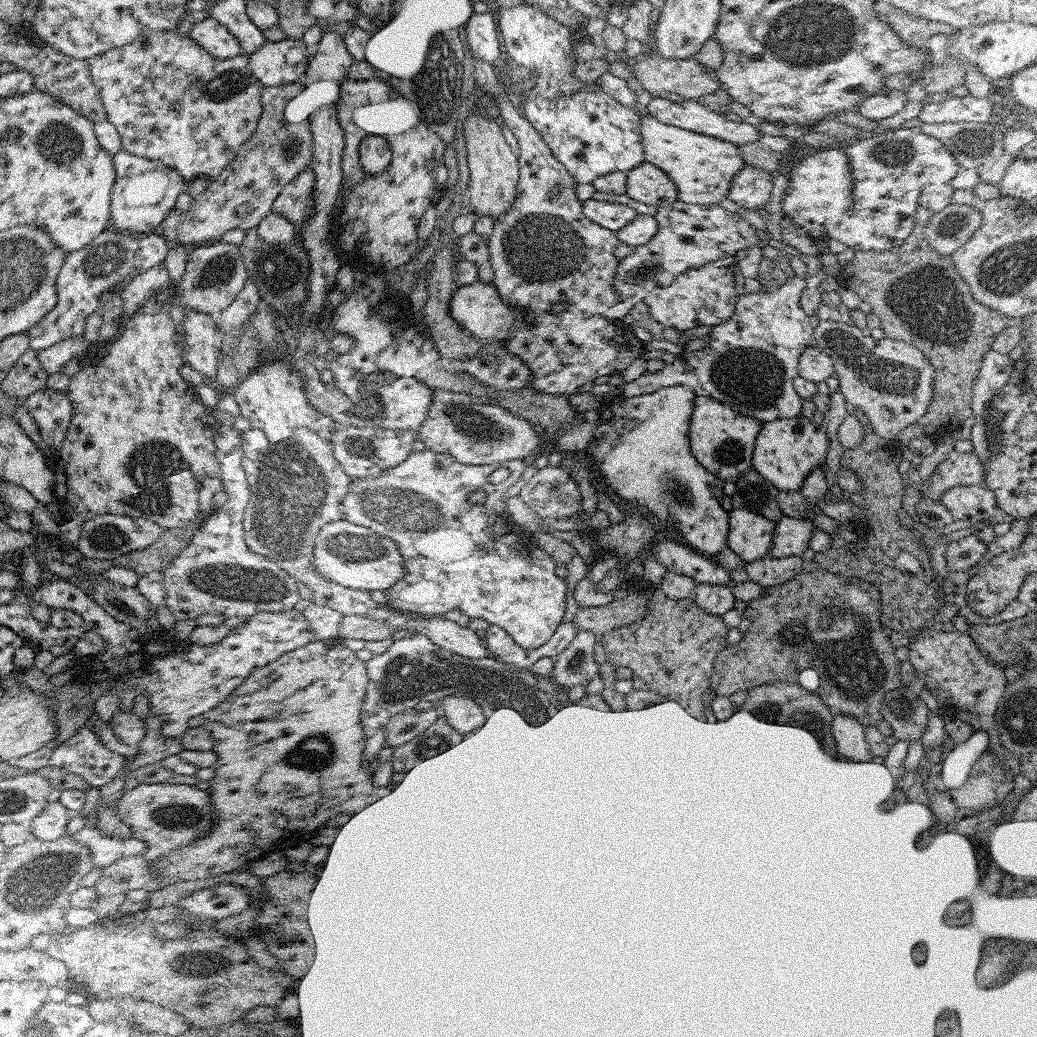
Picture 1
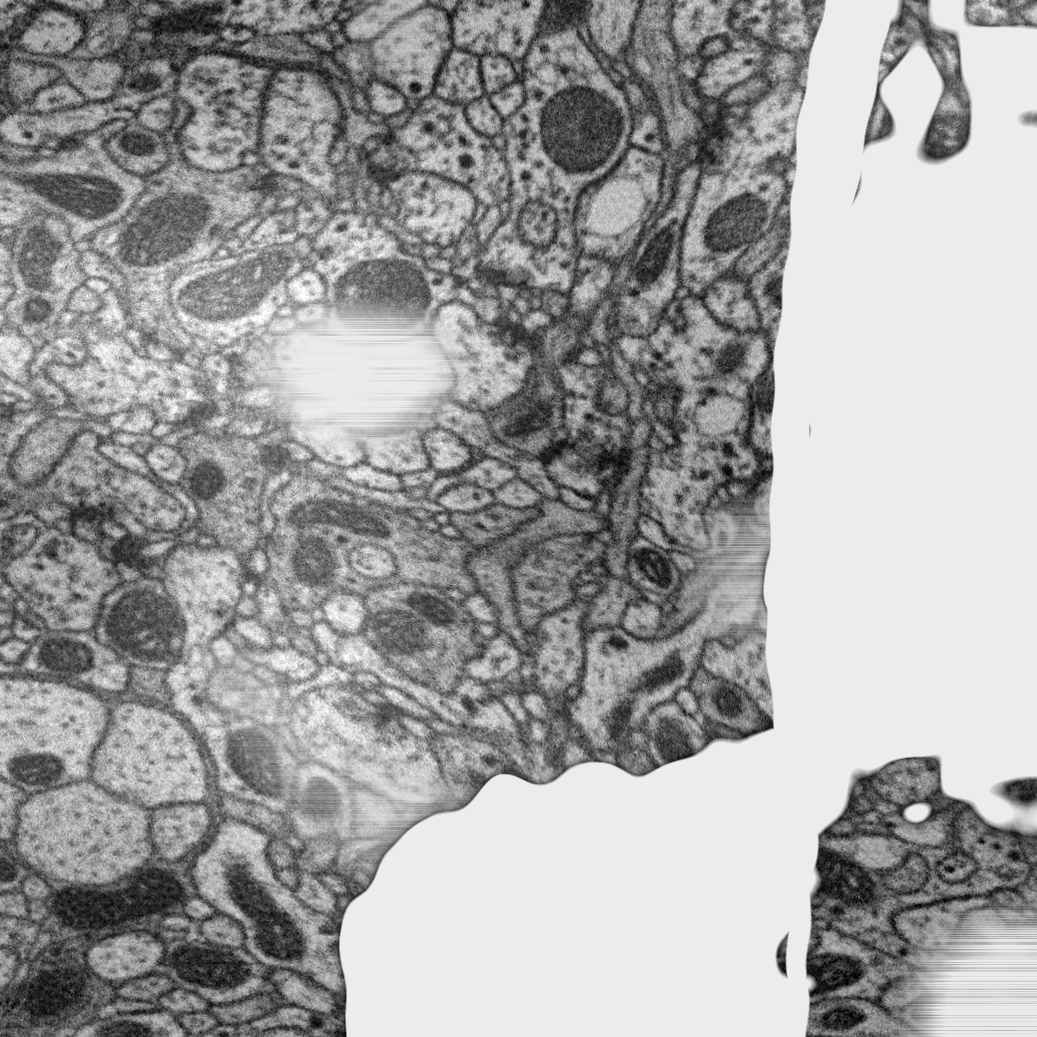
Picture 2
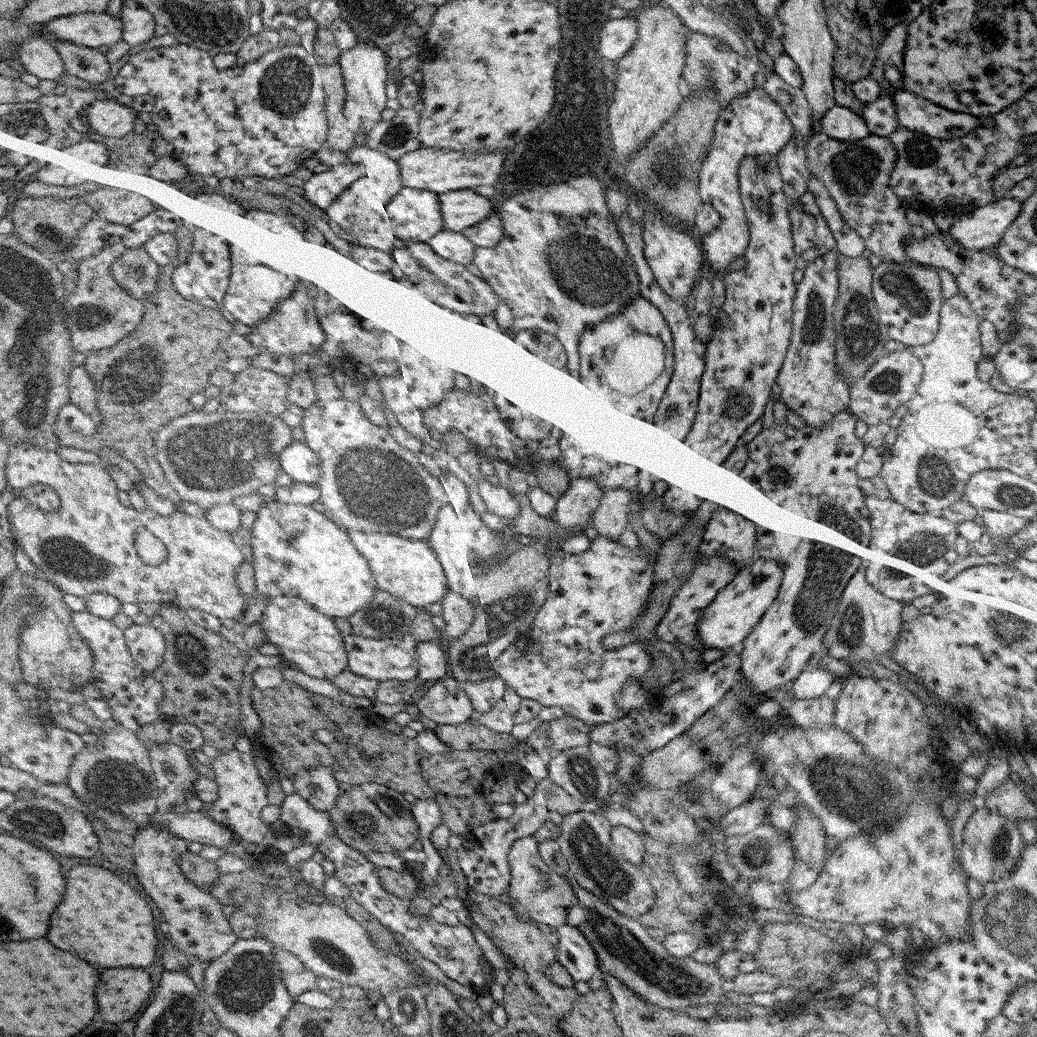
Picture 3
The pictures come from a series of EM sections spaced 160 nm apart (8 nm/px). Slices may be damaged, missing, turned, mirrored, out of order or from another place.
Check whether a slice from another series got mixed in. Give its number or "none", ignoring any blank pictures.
none

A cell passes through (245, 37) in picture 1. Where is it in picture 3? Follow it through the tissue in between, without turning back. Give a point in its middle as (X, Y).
(881, 116)

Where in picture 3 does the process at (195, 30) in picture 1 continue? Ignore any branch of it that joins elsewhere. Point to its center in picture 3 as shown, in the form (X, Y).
(915, 114)

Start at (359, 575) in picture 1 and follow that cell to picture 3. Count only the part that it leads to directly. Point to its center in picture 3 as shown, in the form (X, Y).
(739, 607)

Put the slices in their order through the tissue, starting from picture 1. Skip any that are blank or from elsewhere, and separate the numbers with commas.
1, 2, 3

